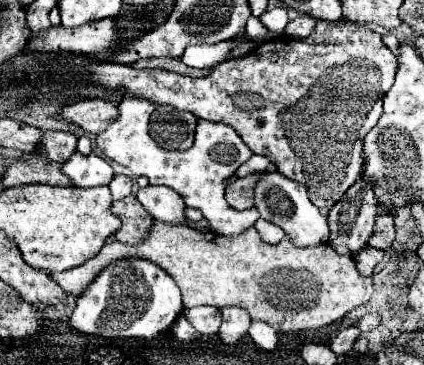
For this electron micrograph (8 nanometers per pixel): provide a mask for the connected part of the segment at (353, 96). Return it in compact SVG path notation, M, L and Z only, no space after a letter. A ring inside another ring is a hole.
M317 22L307 38L287 38L281 36L275 42L265 42L247 56L231 58L219 64L205 78L189 78L167 70L137 70L133 66L109 64L109 62L89 62L81 58L69 60L71 54L61 54L63 64L87 66L95 84L105 86L123 94L131 92L153 100L155 104L169 104L179 110L191 112L197 118L211 122L223 122L235 128L243 142L259 156L267 156L277 170L295 180L303 182L309 192L309 200L319 206L321 212L329 212L355 178L363 170L363 140L367 130L371 130L383 114L383 96L393 86L397 72L397 58L383 44L381 36L369 28L357 26L355 22Z

